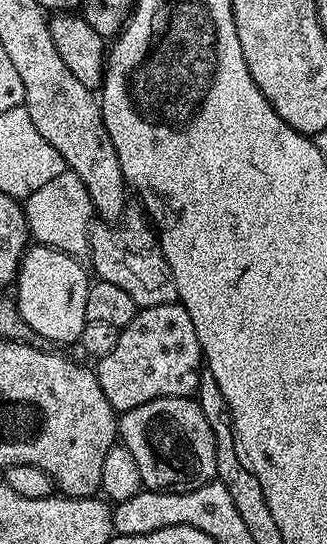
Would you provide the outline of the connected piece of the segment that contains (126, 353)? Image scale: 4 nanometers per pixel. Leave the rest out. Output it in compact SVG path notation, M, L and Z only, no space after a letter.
M179 303L141 308L135 319L120 330L118 343L114 343L114 351L95 362L94 372L106 399L117 414L130 411L142 403L150 403L159 397L192 397L200 387L202 350L190 315Z

